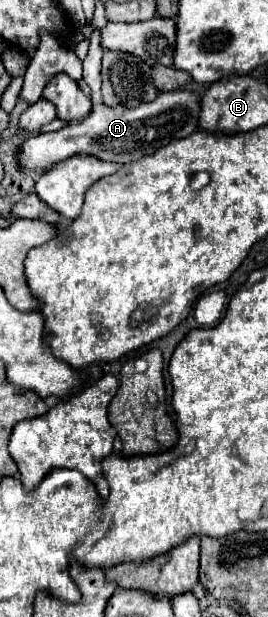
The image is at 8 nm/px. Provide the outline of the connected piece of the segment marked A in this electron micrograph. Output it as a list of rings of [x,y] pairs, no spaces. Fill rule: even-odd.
[[[93,31],[89,39],[89,53],[87,59],[83,61],[83,81],[91,89],[91,103],[93,109],[91,113],[79,121],[79,123],[67,123],[59,131],[51,133],[35,133],[29,135],[21,147],[19,147],[19,157],[17,165],[23,173],[33,173],[33,171],[49,171],[51,165],[65,161],[73,155],[93,155],[101,161],[111,161],[111,163],[133,163],[145,155],[155,153],[163,145],[171,143],[173,139],[183,139],[199,129],[199,115],[201,115],[201,95],[197,95],[191,89],[181,89],[181,91],[169,91],[169,93],[159,93],[155,101],[141,103],[139,107],[109,107],[103,105],[101,99],[101,55],[103,49],[99,49],[99,33]]]

